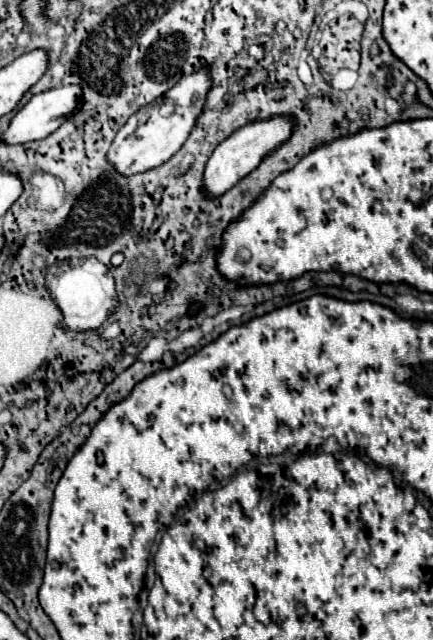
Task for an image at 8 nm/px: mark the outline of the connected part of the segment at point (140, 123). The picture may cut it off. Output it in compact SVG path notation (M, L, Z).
M201 67L197 73L179 79L179 83L171 87L163 97L157 97L153 103L141 107L135 115L131 115L109 149L109 159L115 163L117 171L121 171L123 175L133 175L159 167L161 163L171 159L171 155L181 149L193 125L201 117L211 83L211 67Z

